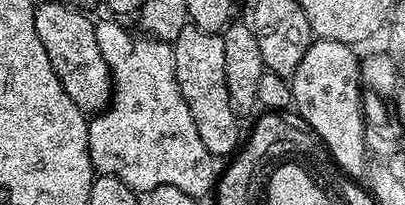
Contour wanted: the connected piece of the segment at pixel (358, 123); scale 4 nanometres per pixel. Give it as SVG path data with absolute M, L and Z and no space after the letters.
M314 39L288 81L293 108L309 123L308 131L313 131L325 143L334 162L349 172L345 174L357 178L366 171L367 136L365 140L365 116L361 113L362 61L353 52L356 51L352 44Z

